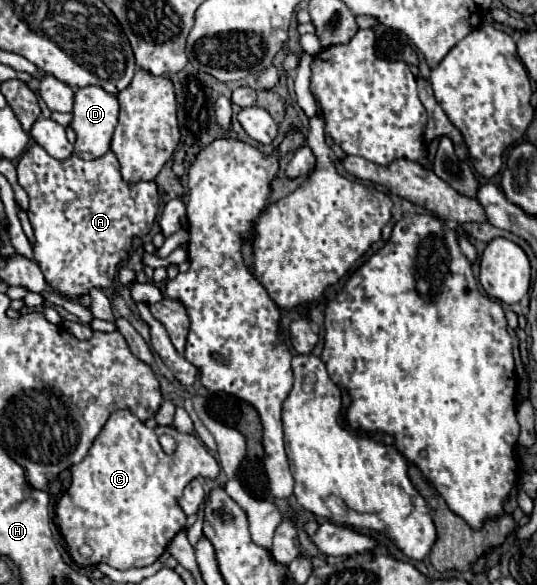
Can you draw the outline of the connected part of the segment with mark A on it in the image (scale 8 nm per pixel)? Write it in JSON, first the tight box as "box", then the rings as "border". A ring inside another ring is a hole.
{"box":[17,143,159,301],"border":[[[33,143],[17,161],[17,175],[19,185],[29,195],[29,221],[33,227],[33,259],[37,261],[39,269],[47,285],[59,297],[67,301],[75,301],[77,297],[89,293],[91,287],[105,289],[113,283],[115,273],[119,271],[119,263],[129,257],[131,239],[147,235],[159,209],[159,195],[157,185],[153,181],[141,181],[139,185],[127,185],[119,173],[119,161],[115,155],[107,151],[101,159],[83,161],[77,155],[59,161],[53,159],[43,147]]]}

